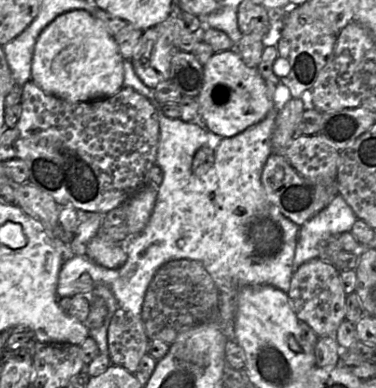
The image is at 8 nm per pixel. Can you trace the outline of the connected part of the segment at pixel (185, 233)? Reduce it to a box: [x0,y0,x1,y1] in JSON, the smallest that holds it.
[56,60,300,342]

